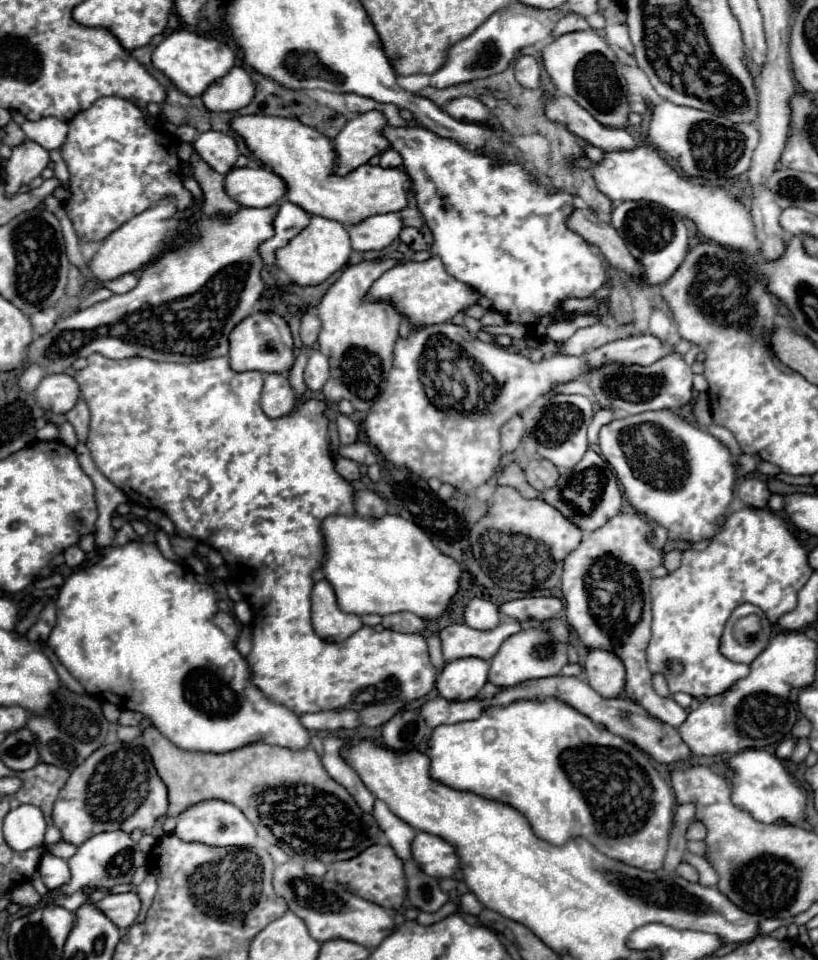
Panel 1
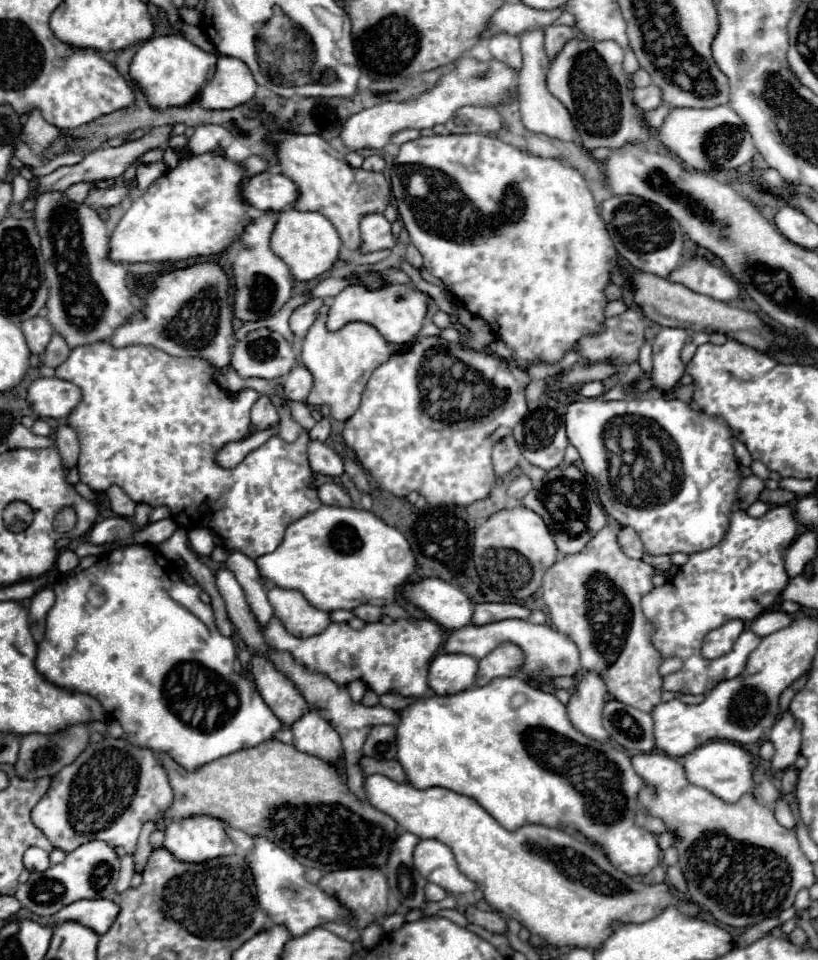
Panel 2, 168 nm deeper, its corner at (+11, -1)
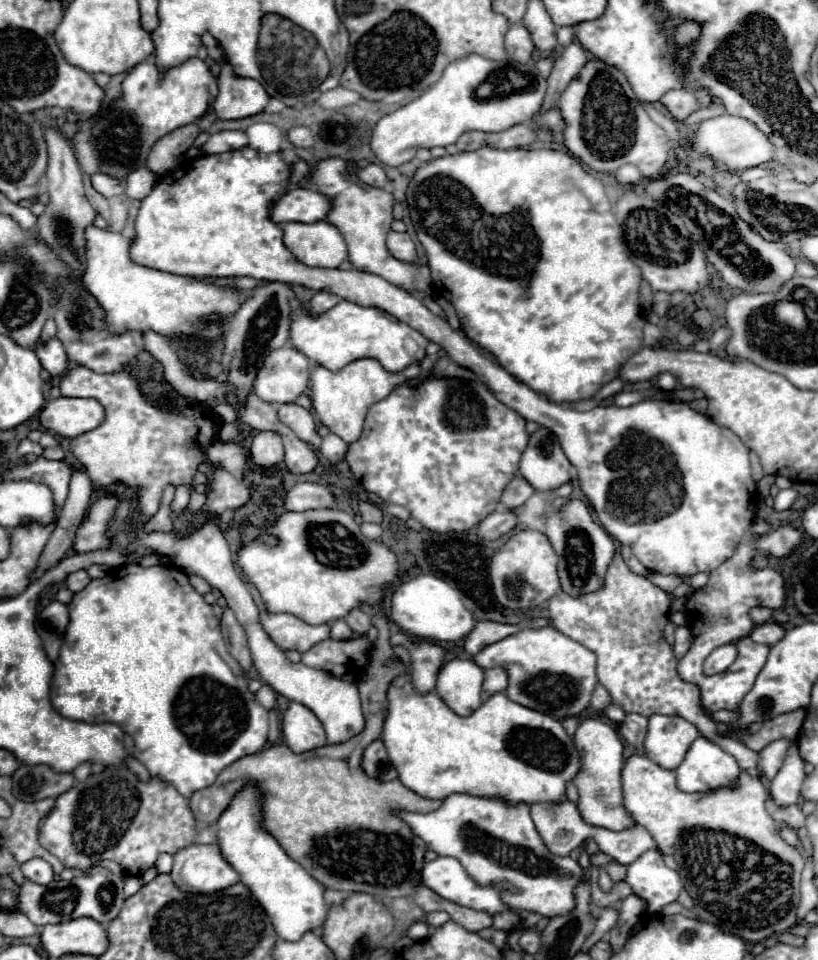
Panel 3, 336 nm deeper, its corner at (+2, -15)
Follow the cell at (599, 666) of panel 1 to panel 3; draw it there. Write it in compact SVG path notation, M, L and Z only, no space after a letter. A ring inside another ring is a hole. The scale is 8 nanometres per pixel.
M586 718L576 730L574 744L580 754L580 776L576 776L574 786L578 788L578 812L582 820L610 830L624 830L632 826L634 820L622 806L620 772L624 766L624 746L618 732L604 718Z

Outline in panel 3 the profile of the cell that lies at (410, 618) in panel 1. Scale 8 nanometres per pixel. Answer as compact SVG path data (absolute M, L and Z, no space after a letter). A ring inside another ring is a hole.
M354 608L352 612L348 612L348 616L346 616L344 620L346 620L346 624L348 624L354 632L358 632L358 634L364 634L364 632L372 626L370 616L364 614L364 612L358 610L358 608Z

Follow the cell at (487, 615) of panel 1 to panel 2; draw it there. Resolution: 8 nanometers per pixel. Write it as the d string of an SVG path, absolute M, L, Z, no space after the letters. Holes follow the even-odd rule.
M439 578L411 582L403 588L403 596L447 630L463 628L473 618L473 602L467 594Z

